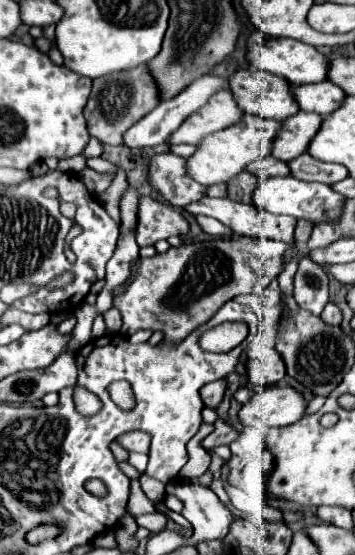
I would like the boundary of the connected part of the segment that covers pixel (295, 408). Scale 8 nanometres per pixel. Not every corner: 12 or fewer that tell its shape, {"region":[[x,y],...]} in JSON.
{"region":[[269,386],[243,404],[243,424],[289,426],[305,416],[303,392]]}

